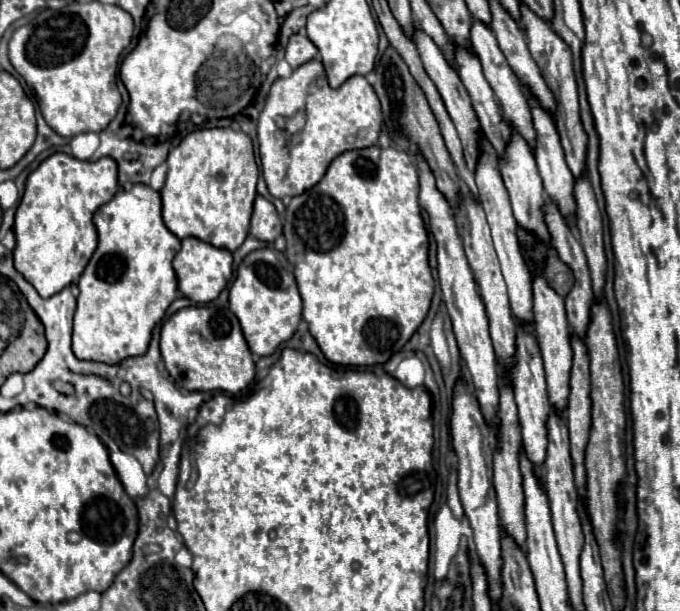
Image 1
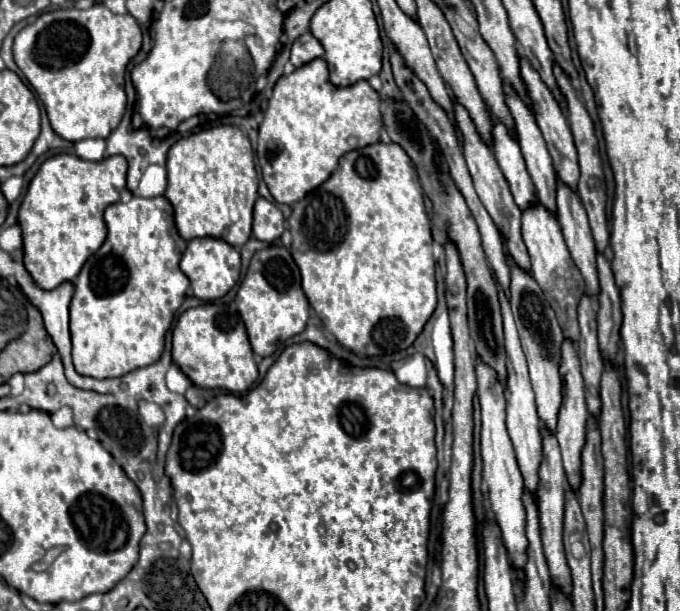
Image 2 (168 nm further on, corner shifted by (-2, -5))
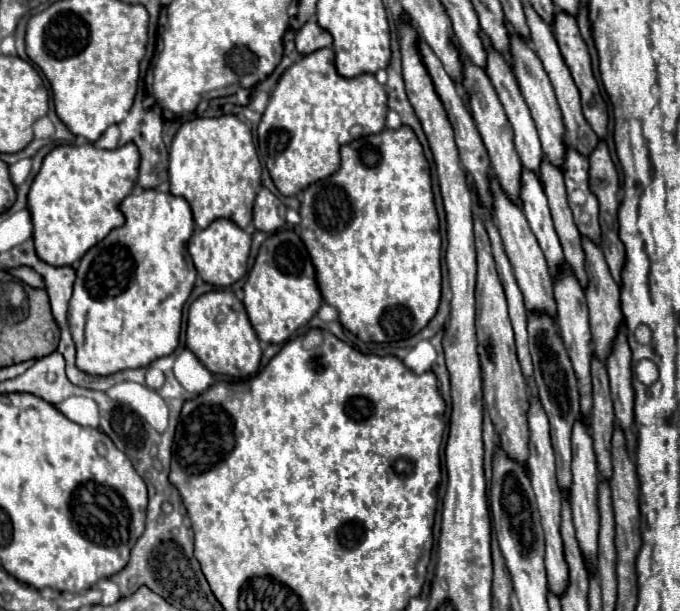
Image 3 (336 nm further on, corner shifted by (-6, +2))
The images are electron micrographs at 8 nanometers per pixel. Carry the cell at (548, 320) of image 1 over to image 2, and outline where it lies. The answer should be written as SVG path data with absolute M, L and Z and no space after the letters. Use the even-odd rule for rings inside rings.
M563 339L563 355L559 363L559 375L563 379L563 407L559 409L559 423L555 429L561 455L563 455L563 465L565 473L569 479L571 489L579 489L581 477L579 477L579 465L581 465L581 449L585 443L585 421L587 421L587 405L585 405L585 391L583 391L583 377L581 377L581 367L579 367L579 357L577 357L577 347L573 339Z

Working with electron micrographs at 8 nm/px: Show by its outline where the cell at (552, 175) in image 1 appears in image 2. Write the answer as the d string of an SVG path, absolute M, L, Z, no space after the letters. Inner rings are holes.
M559 179L555 189L555 203L557 203L557 219L561 223L567 249L587 283L587 293L597 295L599 293L599 281L595 269L597 249L587 221L587 213L583 211L583 203L577 191L571 191L571 187L563 187Z

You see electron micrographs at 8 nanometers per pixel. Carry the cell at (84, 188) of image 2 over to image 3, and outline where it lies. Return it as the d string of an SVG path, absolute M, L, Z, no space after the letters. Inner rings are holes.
M91 142L81 146L57 146L53 148L41 164L39 174L35 176L29 190L29 212L33 218L33 238L35 250L41 260L51 266L73 266L81 260L81 256L101 242L113 228L125 224L125 216L119 210L119 204L125 196L131 194L139 176L139 150L135 144L125 144L115 150L95 148Z

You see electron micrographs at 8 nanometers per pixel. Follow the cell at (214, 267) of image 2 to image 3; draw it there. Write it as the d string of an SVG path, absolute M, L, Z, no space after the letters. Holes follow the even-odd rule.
M219 218L211 222L205 230L195 230L189 240L189 254L197 268L199 278L213 286L231 286L247 272L247 258L251 250L251 234L239 228L235 222L227 218Z

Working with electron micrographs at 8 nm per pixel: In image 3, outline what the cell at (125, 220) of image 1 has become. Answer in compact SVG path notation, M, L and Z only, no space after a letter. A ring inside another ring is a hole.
M137 190L123 200L121 210L125 224L111 230L109 236L79 260L77 280L69 300L69 326L77 346L77 368L95 376L109 376L127 368L145 368L153 360L169 356L179 344L183 306L197 278L197 270L187 252L187 242L195 232L195 220L187 200L159 190Z

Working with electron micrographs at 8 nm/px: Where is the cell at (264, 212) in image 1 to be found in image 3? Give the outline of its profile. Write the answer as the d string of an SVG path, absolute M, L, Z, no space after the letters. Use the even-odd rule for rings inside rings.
M261 188L255 198L251 224L261 232L277 232L285 224L285 204L267 188Z

